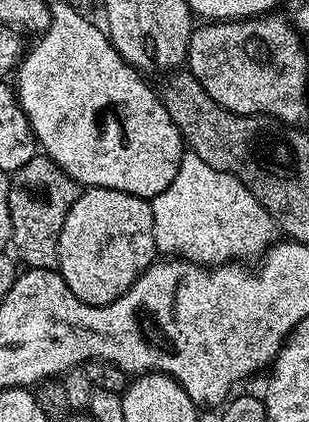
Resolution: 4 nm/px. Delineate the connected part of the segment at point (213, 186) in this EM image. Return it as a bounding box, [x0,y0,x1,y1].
[150,151,276,266]

